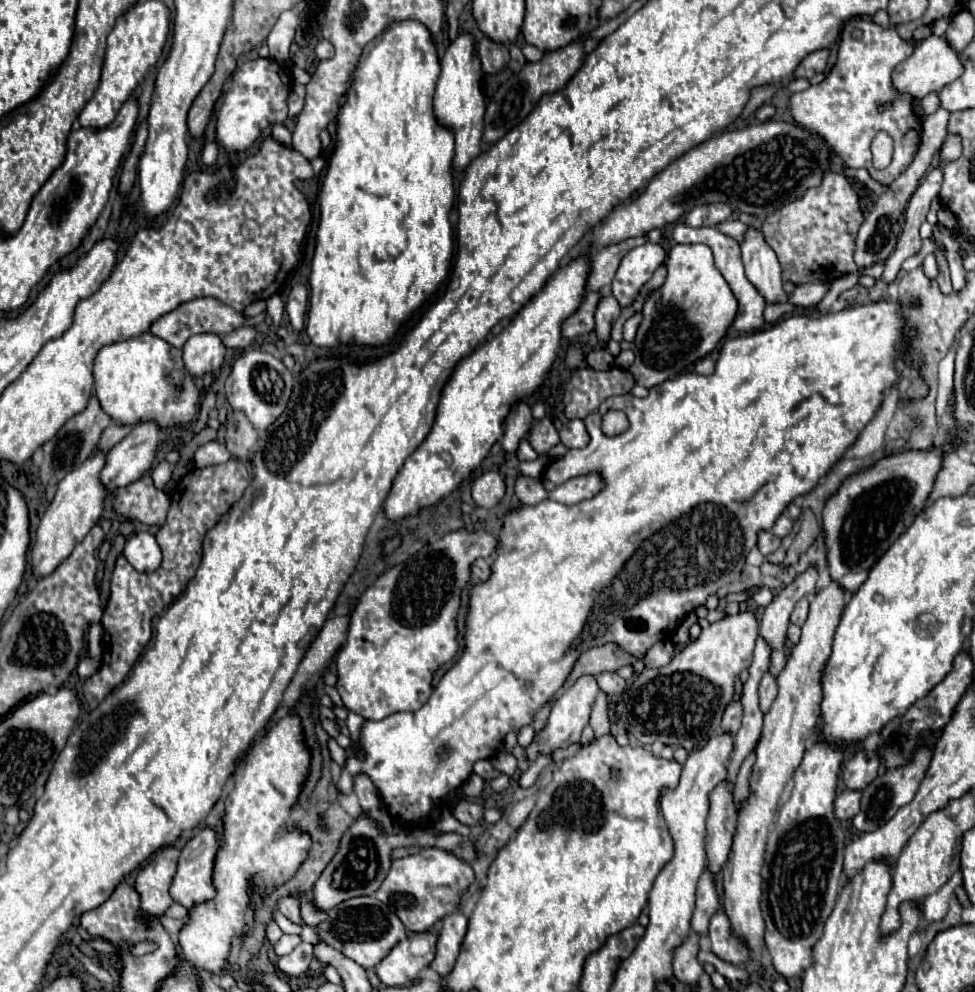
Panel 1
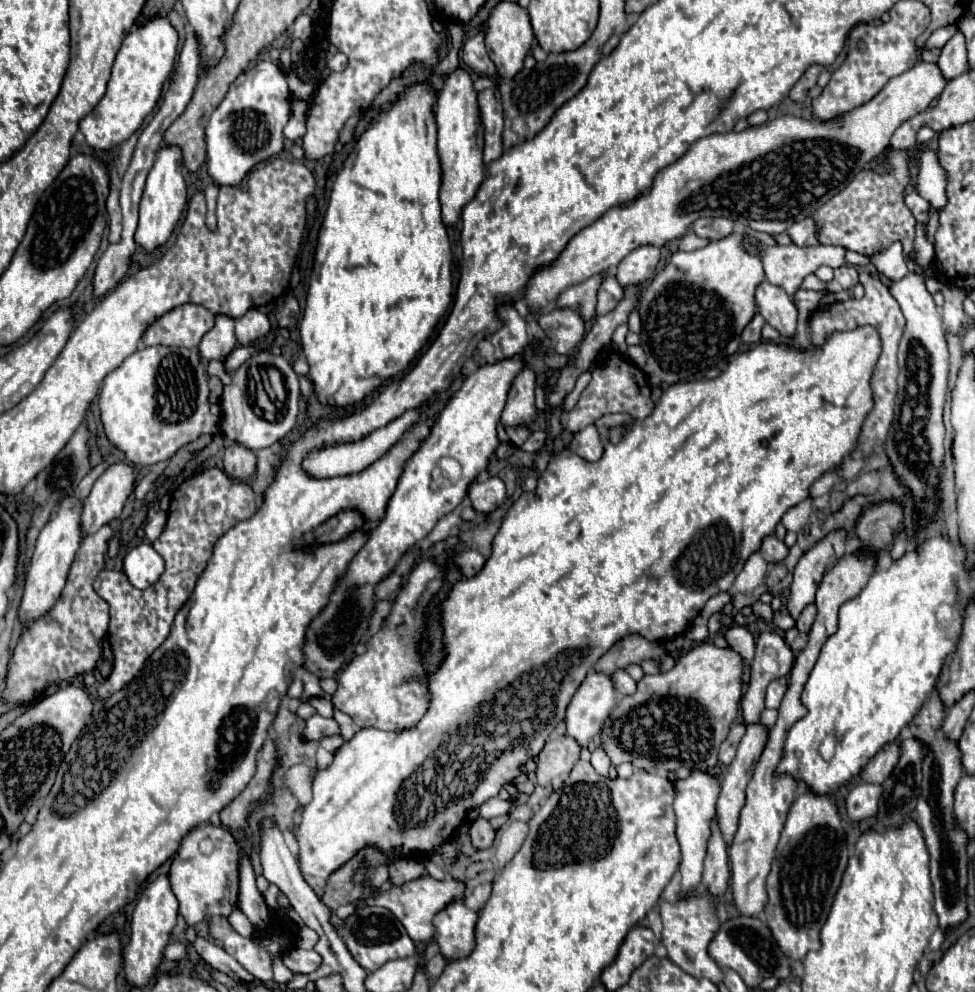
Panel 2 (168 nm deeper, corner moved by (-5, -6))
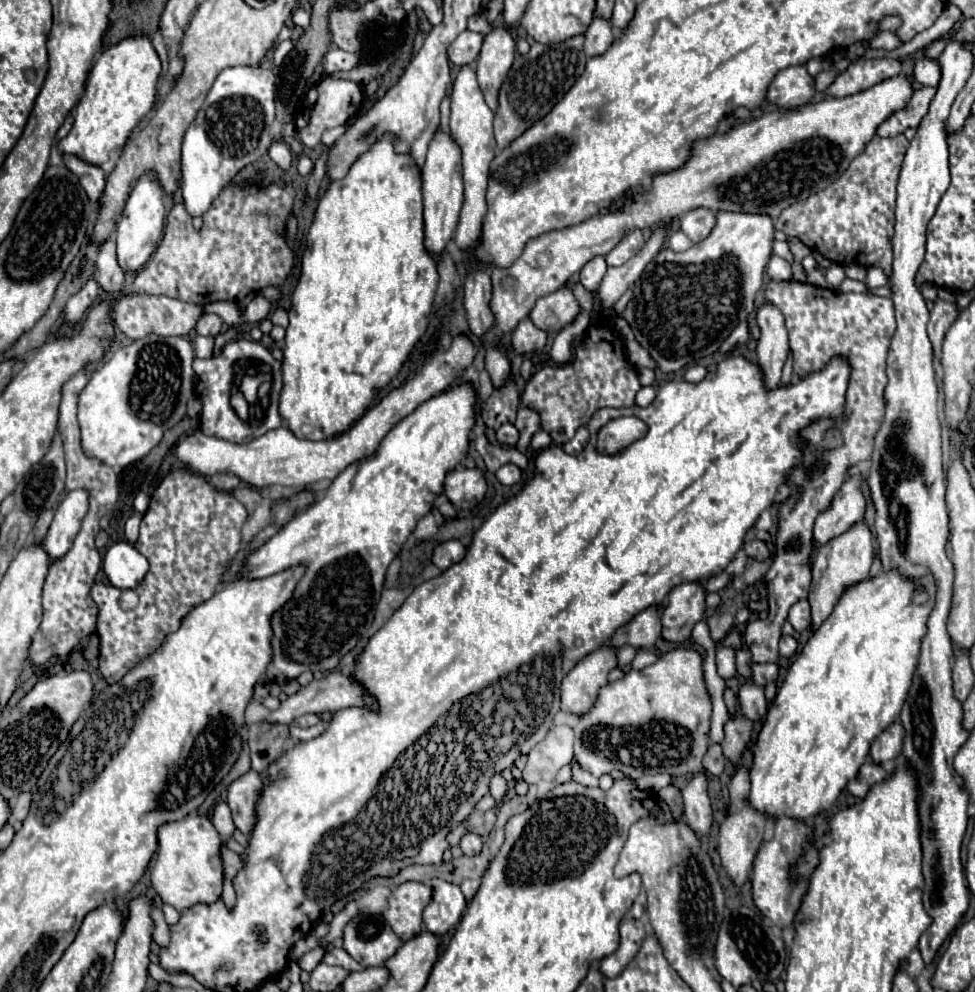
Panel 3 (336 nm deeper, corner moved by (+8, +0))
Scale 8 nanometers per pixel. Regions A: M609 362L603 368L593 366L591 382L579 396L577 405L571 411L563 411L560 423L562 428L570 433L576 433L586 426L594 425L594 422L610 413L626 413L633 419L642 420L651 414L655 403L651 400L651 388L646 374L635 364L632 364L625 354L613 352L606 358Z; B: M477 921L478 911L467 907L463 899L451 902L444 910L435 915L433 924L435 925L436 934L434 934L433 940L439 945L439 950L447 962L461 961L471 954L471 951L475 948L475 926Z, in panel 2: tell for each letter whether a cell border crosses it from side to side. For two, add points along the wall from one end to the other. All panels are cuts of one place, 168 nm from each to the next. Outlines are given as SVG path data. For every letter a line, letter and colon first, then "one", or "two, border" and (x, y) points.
A: one
B: one

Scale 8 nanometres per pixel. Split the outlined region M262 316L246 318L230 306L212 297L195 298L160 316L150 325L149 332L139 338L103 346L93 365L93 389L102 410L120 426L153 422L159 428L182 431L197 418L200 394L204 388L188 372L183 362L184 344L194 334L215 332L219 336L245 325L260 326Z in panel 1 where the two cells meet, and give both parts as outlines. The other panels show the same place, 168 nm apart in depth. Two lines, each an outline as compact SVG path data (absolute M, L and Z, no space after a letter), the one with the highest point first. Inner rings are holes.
M203 296L184 302L180 304L180 306L177 306L177 308L174 308L172 312L160 316L158 320L155 320L152 325L150 325L149 331L173 347L183 349L184 344L186 344L194 334L215 332L215 334L219 334L219 336L223 337L223 335L229 334L231 330L239 328L240 326L260 326L262 324L262 316L256 315L253 318L246 318L242 313L236 312L236 310L230 308L230 306L226 306L226 304L222 304L220 300Z
M150 331L144 332L139 338L103 346L94 361L93 377L93 394L97 396L102 410L110 416L113 423L120 426L134 427L137 424L153 422L170 433L170 428L179 428L178 431L182 431L193 424L197 418L198 400L204 388L200 386L199 380L188 372L183 362L183 349L173 347L162 338L154 336Z

